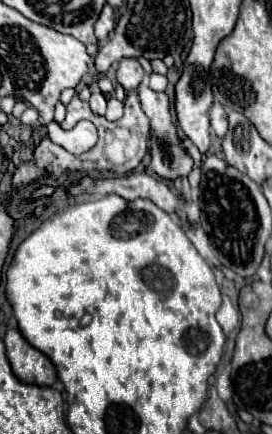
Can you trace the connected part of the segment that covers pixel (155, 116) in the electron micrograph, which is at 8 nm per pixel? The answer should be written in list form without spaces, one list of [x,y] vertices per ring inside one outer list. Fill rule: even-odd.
[[[140,83],[140,87],[136,91],[138,91],[140,103],[142,103],[142,111],[150,117],[150,155],[152,155],[150,167],[164,179],[176,179],[176,177],[188,175],[192,169],[192,159],[190,159],[190,155],[184,153],[182,147],[178,147],[178,135],[176,135],[176,127],[172,125],[170,101],[168,101],[166,93],[152,91],[146,83]]]

